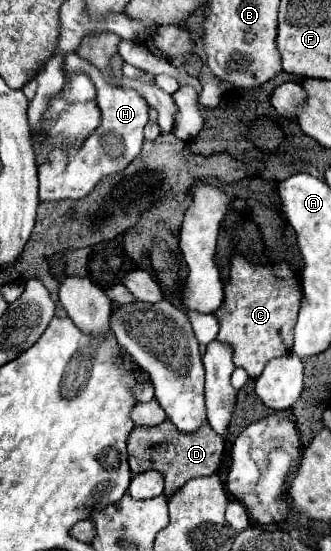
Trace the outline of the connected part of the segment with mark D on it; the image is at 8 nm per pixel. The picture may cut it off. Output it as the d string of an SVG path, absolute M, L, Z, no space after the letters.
M164 421L156 427L148 427L148 457L154 461L154 469L160 471L166 479L166 495L172 495L190 479L212 475L222 461L222 453L224 437L210 435L210 425L204 425L202 429L198 429L198 433L182 433L174 429L170 421Z

